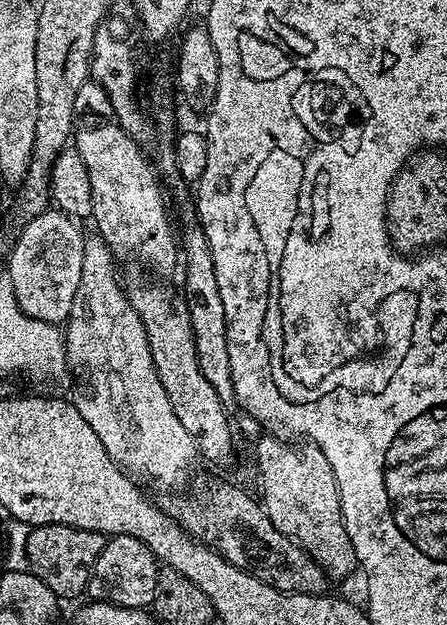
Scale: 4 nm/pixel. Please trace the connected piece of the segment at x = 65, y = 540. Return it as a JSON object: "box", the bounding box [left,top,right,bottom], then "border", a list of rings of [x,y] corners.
{"box":[27,526,106,599],"border":[[[34,526],[29,530],[27,540],[27,560],[29,561],[28,571],[34,574],[51,592],[56,594],[58,599],[73,598],[76,594],[84,595],[89,585],[89,577],[95,568],[95,560],[99,560],[99,552],[103,552],[106,535],[90,530],[80,530],[74,526]]]}

